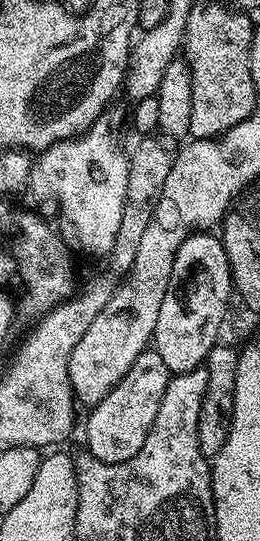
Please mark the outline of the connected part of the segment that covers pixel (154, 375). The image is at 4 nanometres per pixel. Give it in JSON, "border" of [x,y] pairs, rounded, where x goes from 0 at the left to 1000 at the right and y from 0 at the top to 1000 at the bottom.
{"border":[[[562,643],[535,658],[519,658],[519,673],[488,680],[473,702],[381,739],[381,747],[338,760],[342,774],[327,780],[327,817],[335,835],[365,843],[365,850],[396,850],[412,858],[458,858],[504,850],[550,828],[550,813],[565,813],[565,799],[581,799],[581,784],[596,784],[596,769],[612,769],[612,745],[627,741],[627,725],[642,725],[642,710],[658,693],[642,673],[612,658],[612,651],[585,643]]]}

